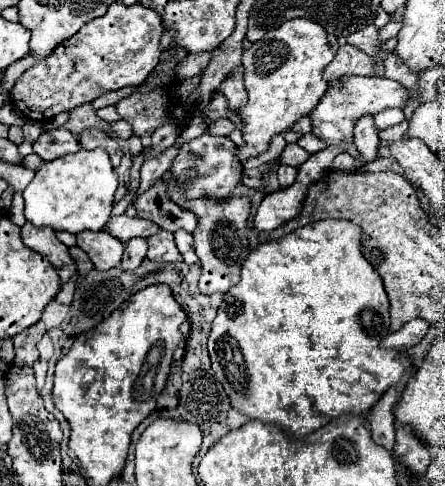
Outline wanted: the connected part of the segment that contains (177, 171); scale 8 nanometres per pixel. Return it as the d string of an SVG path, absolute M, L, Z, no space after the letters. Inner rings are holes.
M203 133L201 137L181 145L179 155L173 161L171 171L173 171L173 175L179 177L177 181L183 187L183 193L189 199L197 199L197 197L203 197L203 195L225 199L239 185L243 167L235 159L235 143L231 139L227 139L227 137L211 137L211 135Z

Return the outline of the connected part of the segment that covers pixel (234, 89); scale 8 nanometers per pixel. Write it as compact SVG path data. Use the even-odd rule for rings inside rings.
M237 67L235 71L231 71L225 77L225 81L219 87L219 93L223 93L227 97L229 109L233 113L237 113L237 109L247 103L247 91L245 91L245 85L243 85L243 67Z

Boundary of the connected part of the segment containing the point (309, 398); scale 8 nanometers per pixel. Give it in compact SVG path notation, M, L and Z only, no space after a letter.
M327 219L327 221L299 227L291 233L283 235L281 239L267 241L247 255L247 259L241 267L239 283L233 285L223 295L223 303L219 307L215 321L213 321L213 327L209 333L209 343L207 343L215 377L225 387L225 391L231 399L231 405L237 411L245 413L249 419L259 419L263 423L279 425L281 429L291 433L295 439L301 439L301 437L317 431L319 427L327 425L329 421L333 421L341 413L365 415L371 409L371 405L375 405L391 385L397 385L403 381L403 377L411 365L409 359L405 357L405 353L379 347L381 337L389 333L389 299L387 299L381 275L365 259L365 255L361 251L361 241L363 241L363 231L359 225L353 225L351 221L343 221L343 219Z

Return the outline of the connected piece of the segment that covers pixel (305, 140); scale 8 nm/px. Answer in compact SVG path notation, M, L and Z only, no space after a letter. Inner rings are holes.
M307 133L307 135L303 135L299 141L297 141L303 149L307 149L309 153L317 153L317 151L323 151L327 145L319 139L319 137L315 137L313 133Z

